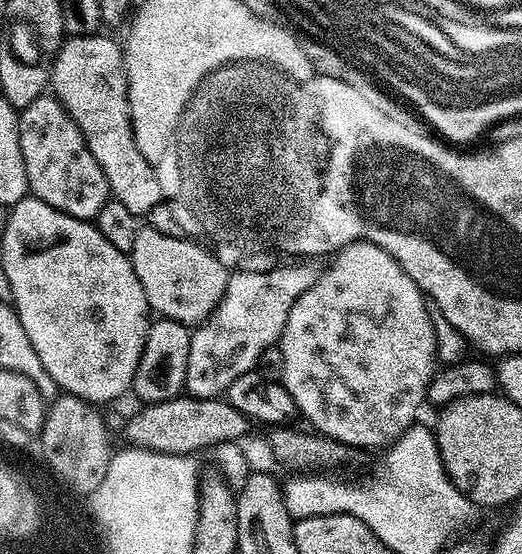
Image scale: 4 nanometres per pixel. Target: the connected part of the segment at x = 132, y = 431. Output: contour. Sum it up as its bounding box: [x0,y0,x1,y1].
[124,395,251,455]

